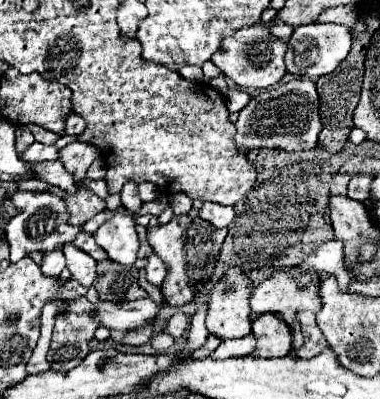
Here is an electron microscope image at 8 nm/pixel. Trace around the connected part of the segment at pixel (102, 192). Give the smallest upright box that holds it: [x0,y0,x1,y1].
[83,178,109,198]

